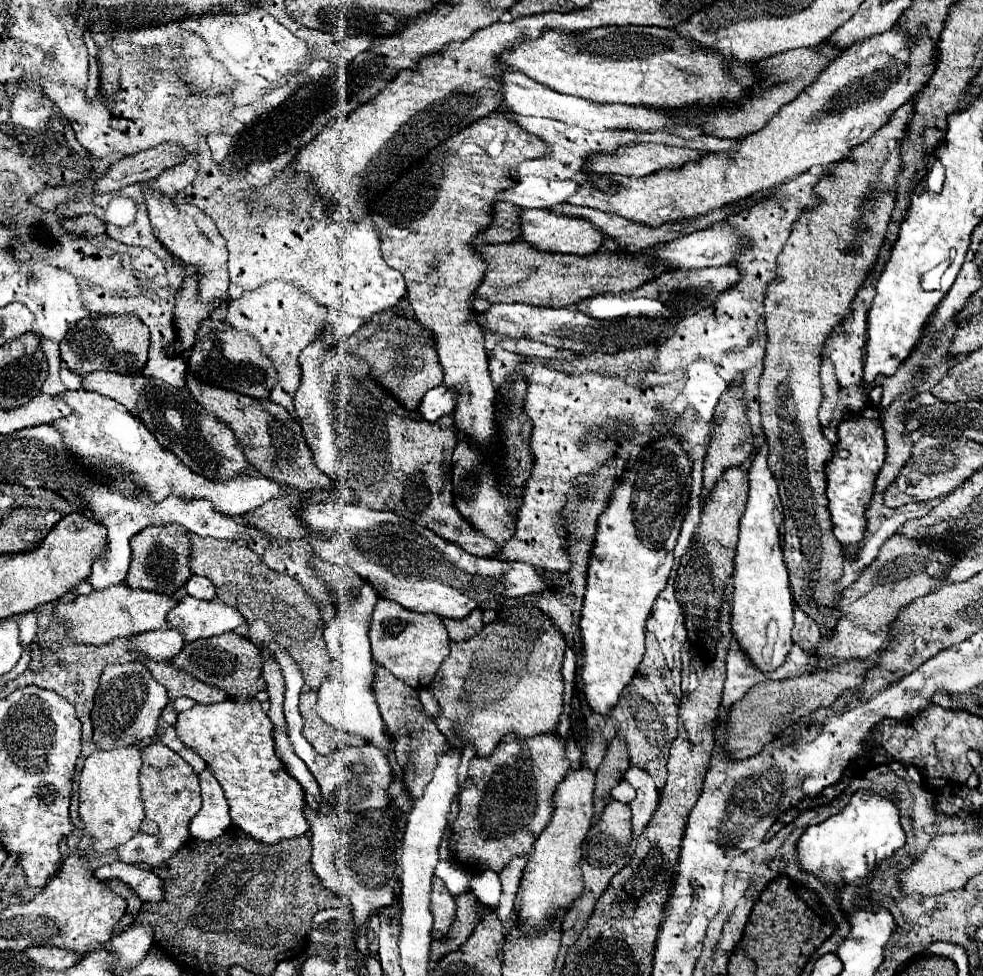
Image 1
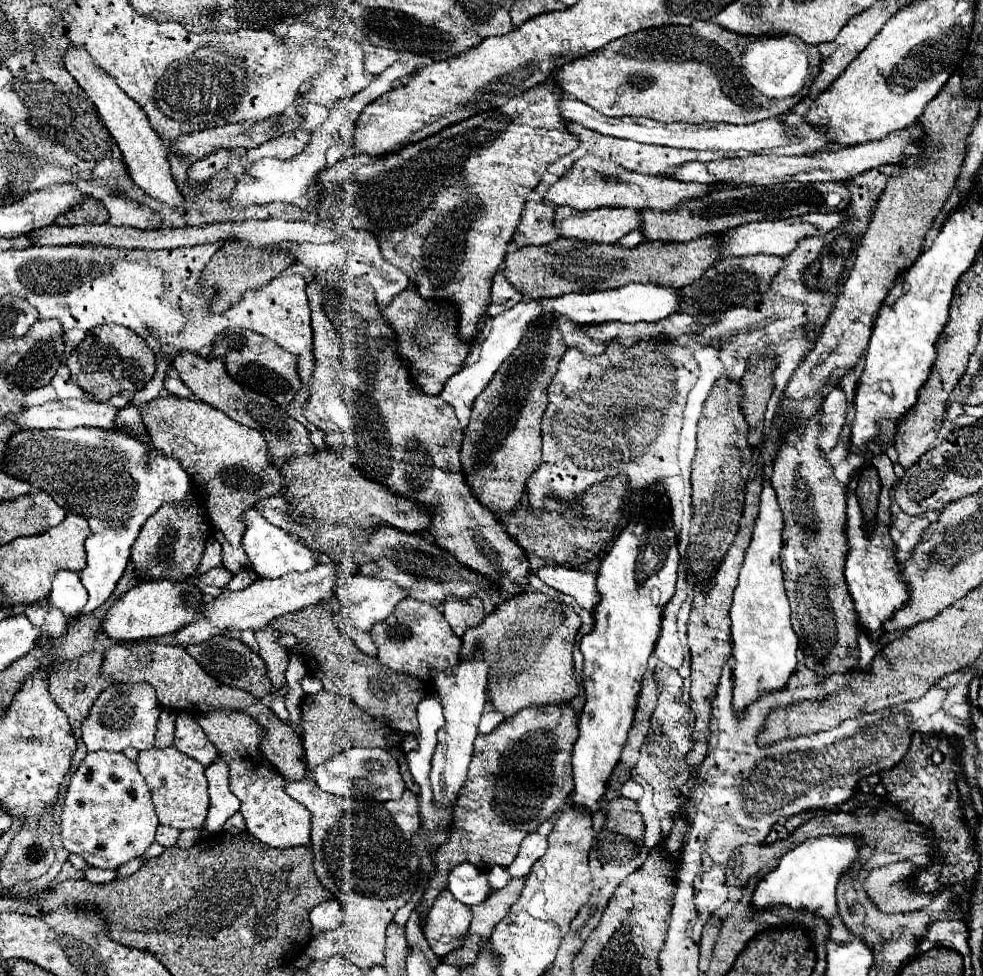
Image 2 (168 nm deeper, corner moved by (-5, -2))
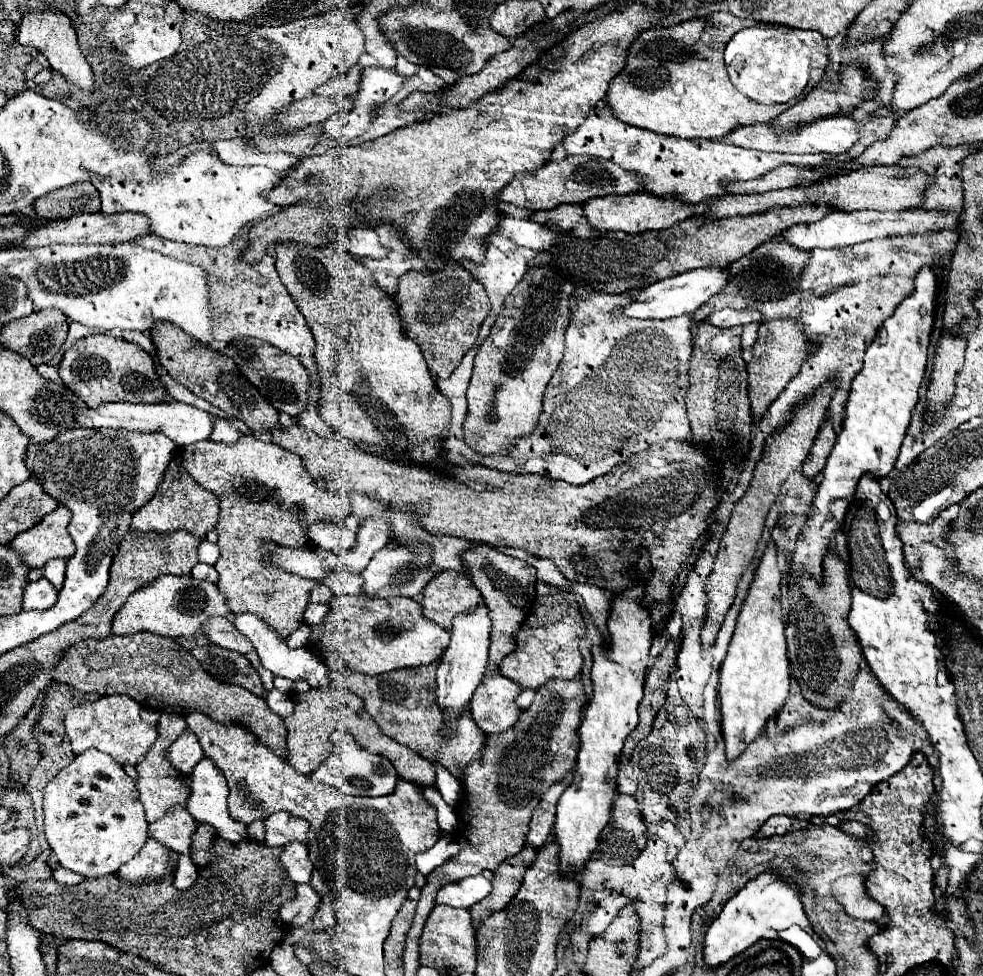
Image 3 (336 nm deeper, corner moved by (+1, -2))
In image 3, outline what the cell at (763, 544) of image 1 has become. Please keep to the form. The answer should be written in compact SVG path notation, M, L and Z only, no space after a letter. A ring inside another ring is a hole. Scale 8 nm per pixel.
M773 539L755 569L747 597L737 617L737 627L729 643L729 651L719 671L719 709L721 731L725 739L727 759L737 759L753 739L757 739L767 723L779 715L789 695L789 659L785 643L785 627L781 623L781 573L777 567L777 551Z

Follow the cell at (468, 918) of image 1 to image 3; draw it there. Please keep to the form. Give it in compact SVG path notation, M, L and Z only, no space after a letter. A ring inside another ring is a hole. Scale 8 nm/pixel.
M523 847L517 855L513 855L513 859L505 859L505 863L501 863L501 867L495 869L495 877L493 877L493 891L481 901L475 903L469 911L473 917L473 925L475 929L481 927L481 921L495 913L501 911L519 891L521 883L523 883L523 875L527 871L527 867L533 863L537 855L537 849L533 847Z

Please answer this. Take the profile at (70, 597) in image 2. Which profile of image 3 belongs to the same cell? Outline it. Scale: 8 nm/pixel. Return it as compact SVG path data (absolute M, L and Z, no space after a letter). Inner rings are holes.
M53 559L53 561L49 561L43 571L45 571L43 575L55 585L55 589L63 587L63 581L65 581L65 559Z

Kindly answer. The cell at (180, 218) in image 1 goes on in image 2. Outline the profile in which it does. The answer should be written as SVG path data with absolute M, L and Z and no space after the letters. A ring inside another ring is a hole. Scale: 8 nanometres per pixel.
M71 47L67 51L65 67L77 79L77 83L87 93L87 97L95 103L105 127L115 137L115 141L117 141L117 145L123 153L123 161L125 161L125 165L129 169L129 175L135 181L135 185L139 185L151 199L157 199L159 203L165 203L169 207L181 207L183 205L183 195L179 193L179 189L175 185L175 179L171 175L171 165L169 165L169 159L167 159L169 151L163 145L161 137L153 131L153 127L149 127L147 115L143 115L145 111L131 97L127 97L123 89L119 89L115 79L105 75L91 61L89 53L83 47Z

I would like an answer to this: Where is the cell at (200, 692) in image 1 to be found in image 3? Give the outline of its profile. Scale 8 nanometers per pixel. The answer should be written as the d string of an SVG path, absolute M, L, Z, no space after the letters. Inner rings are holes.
M133 633L133 635L125 635L125 637L111 635L107 639L97 639L97 641L95 639L77 641L67 651L61 653L61 659L57 661L51 679L59 681L59 683L69 683L77 691L83 691L83 693L95 691L99 695L129 695L141 707L161 711L161 713L169 711L169 713L179 713L179 715L187 717L189 713L199 711L199 713L209 715L209 717L213 717L215 721L221 721L221 723L241 723L251 733L255 733L257 739L261 739L263 745L267 745L271 751L277 751L279 757L283 757L283 759L287 757L287 743L285 743L287 733L285 733L283 719L269 711L265 699L251 695L243 687L223 685L217 679L209 677L201 669L199 661L171 637L161 637L157 633Z

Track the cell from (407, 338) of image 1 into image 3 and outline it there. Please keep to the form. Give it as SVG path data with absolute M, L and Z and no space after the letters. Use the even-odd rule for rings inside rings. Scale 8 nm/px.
M443 267L441 271L407 271L399 279L395 295L399 313L409 337L421 347L433 377L449 377L459 367L463 355L477 341L477 331L489 315L489 299L485 287L475 275L463 267Z

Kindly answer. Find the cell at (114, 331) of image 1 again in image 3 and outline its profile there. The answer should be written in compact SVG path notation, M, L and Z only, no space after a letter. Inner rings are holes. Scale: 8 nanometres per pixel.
M89 335L73 343L59 363L59 377L91 409L99 407L101 403L113 401L127 403L167 401L167 389L157 375L153 357L147 355L139 345L109 335Z

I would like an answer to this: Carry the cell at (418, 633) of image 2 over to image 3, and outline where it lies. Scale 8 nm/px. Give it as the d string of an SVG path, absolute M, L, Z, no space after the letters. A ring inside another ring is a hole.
M333 595L325 623L311 627L307 649L327 667L345 667L363 675L379 675L401 667L429 665L449 645L449 631L423 617L421 605L409 597L369 599L367 595Z

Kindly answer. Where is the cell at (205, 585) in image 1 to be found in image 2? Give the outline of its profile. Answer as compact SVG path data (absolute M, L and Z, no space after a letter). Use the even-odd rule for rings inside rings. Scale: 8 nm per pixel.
M213 567L213 569L209 569L207 573L199 575L199 581L201 581L203 585L211 585L211 587L225 589L227 583L231 581L231 577L233 577L233 575L231 575L225 567Z

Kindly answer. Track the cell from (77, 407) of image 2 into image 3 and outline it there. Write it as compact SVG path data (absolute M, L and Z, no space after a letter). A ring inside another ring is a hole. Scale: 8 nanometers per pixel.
M105 403L97 409L83 409L81 413L77 413L77 425L81 427L113 427L113 429L127 429L127 431L139 431L139 433L155 433L155 431L163 431L169 439L173 439L177 445L191 445L197 443L201 439L209 439L211 431L213 431L213 423L215 423L217 415L195 409L191 405L185 403L157 403L157 405L131 405L131 403Z

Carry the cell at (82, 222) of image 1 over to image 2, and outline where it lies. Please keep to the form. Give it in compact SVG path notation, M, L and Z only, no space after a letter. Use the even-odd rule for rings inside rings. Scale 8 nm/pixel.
M87 197L79 207L59 215L59 219L55 219L57 225L87 225L87 223L107 223L109 221L109 215L107 215L107 209L97 203L97 199L93 197Z

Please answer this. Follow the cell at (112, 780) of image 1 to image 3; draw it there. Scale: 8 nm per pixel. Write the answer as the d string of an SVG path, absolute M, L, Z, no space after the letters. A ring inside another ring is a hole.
M97 749L77 755L51 779L45 787L43 817L45 835L59 865L85 879L117 873L123 863L141 851L147 839L145 809L135 783L113 757Z

